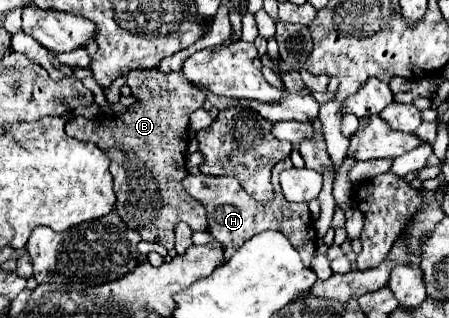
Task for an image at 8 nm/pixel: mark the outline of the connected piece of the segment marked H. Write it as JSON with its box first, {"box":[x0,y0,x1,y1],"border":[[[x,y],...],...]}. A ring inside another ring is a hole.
{"box":[183,174,317,264],"border":[[[187,174],[185,180],[183,180],[183,188],[187,190],[189,196],[193,196],[195,200],[199,200],[205,206],[209,230],[211,230],[213,238],[223,244],[225,260],[229,260],[235,254],[235,250],[245,240],[251,240],[259,232],[263,232],[263,230],[279,230],[299,250],[301,260],[305,264],[311,262],[311,258],[315,254],[317,232],[315,232],[315,226],[311,228],[311,216],[309,216],[311,212],[309,212],[307,204],[291,204],[291,202],[287,202],[285,196],[281,194],[281,190],[277,190],[277,194],[275,194],[275,198],[271,202],[261,204],[257,200],[251,200],[251,196],[247,196],[247,192],[243,192],[243,188],[235,180],[235,176],[227,178],[227,176]]]}

